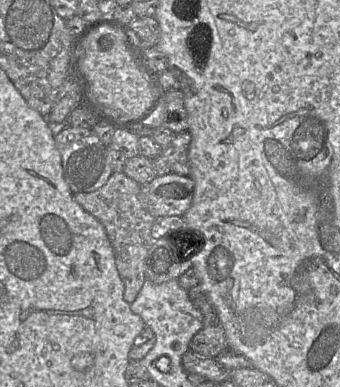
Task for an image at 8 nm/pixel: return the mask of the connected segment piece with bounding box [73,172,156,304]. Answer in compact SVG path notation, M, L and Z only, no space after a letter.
M119 172L113 173L107 183L96 191L73 194L75 201L104 226L114 250L117 270L124 283L123 296L129 304L135 301L146 280L145 261L154 243L151 230L156 218L144 206L141 193L140 184L124 172Z

